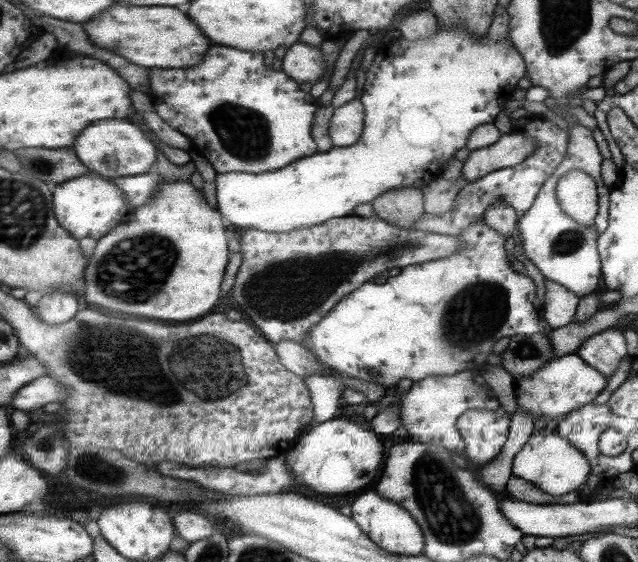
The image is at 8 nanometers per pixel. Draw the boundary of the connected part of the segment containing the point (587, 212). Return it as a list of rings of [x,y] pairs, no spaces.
[[[572,169],[558,181],[556,198],[565,218],[576,224],[591,227],[599,211],[599,194],[594,178],[580,171]]]

